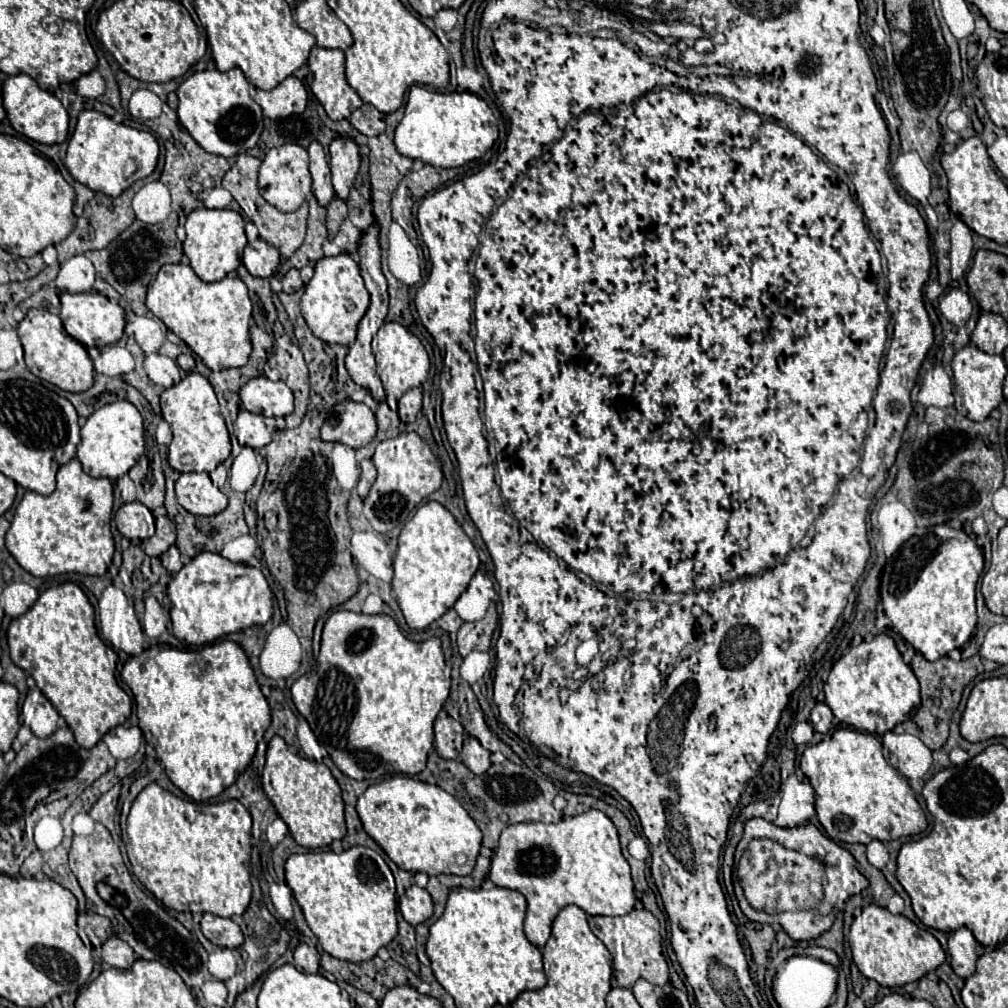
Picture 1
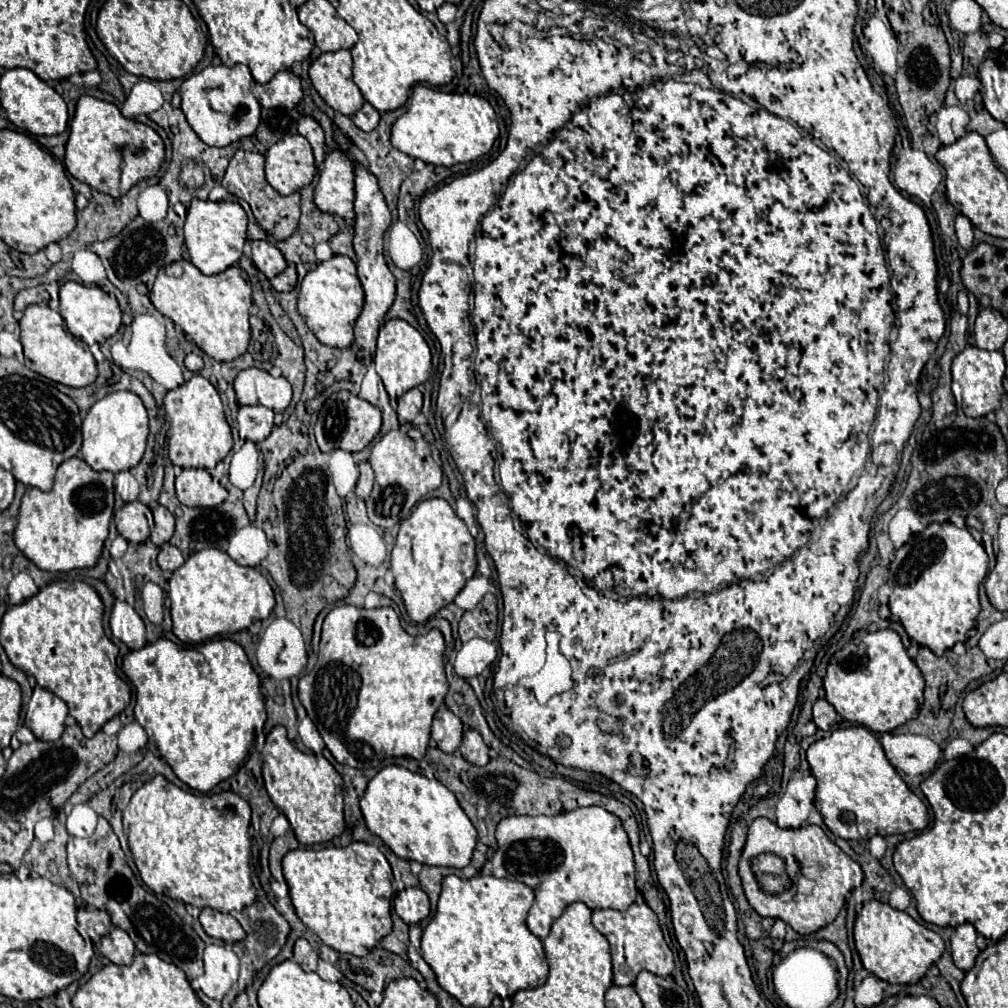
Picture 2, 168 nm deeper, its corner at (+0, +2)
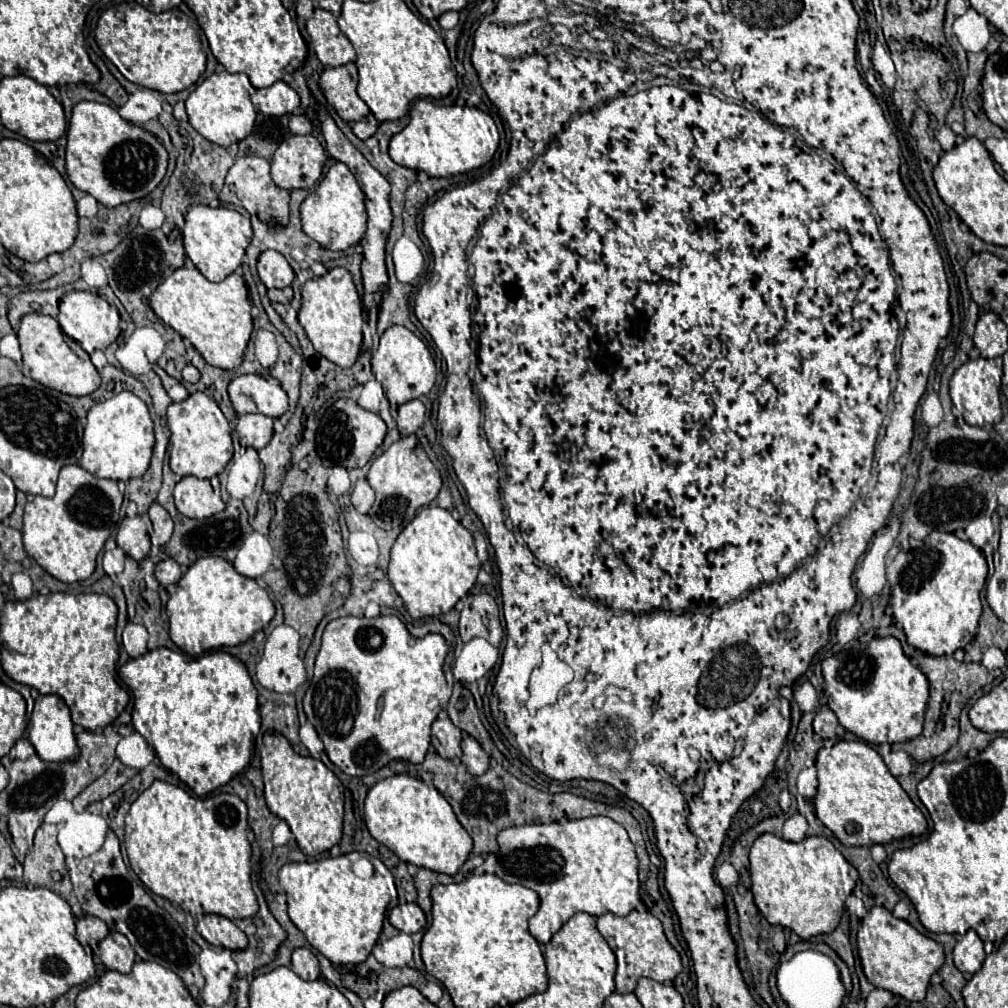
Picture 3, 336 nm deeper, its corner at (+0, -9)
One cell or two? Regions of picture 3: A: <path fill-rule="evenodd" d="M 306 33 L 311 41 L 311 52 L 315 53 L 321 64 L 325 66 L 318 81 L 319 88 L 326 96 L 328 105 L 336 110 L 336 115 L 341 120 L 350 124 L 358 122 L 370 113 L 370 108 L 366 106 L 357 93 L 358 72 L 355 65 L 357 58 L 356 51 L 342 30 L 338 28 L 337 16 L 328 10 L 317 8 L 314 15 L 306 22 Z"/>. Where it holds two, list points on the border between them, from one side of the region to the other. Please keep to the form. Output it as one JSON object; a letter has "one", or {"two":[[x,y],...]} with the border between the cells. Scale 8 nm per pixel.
{"A":{"two":[[354,63],[349,61],[341,65],[325,67]]}}

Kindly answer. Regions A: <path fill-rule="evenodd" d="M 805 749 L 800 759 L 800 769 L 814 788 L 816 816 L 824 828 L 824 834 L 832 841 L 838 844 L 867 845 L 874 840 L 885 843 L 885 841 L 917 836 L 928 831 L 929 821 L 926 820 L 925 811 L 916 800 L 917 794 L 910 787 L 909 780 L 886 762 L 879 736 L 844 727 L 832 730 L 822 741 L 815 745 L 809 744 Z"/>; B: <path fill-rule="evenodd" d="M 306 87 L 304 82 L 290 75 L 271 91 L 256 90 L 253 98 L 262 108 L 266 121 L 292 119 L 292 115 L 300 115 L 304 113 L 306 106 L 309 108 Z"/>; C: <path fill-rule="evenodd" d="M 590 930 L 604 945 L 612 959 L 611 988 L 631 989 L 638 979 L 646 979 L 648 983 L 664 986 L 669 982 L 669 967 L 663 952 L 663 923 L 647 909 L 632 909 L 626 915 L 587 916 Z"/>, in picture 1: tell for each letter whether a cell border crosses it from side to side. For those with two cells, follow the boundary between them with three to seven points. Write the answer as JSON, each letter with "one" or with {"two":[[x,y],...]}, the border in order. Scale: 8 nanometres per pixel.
{"A":"one","B":"one","C":"one"}

